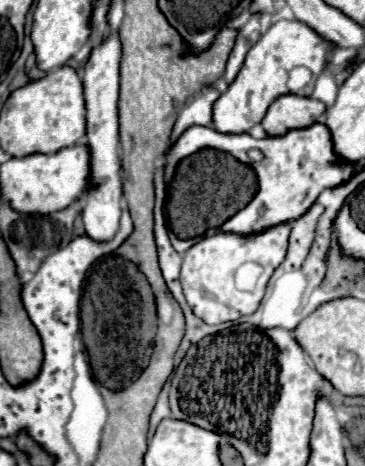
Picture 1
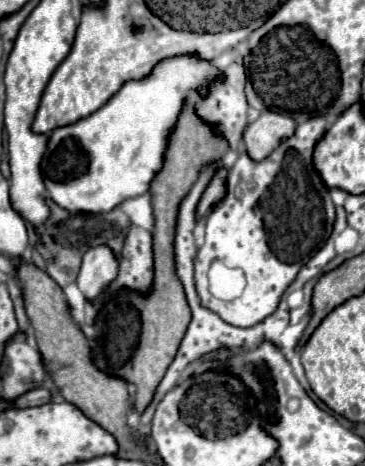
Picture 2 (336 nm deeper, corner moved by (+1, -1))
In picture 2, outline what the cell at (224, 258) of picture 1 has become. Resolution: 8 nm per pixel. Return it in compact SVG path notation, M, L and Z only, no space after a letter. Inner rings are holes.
M313 118L313 120L307 120L307 122L297 126L297 130L295 130L297 138L293 134L291 138L283 140L271 152L271 156L267 156L261 162L253 162L243 152L239 156L239 160L235 162L235 166L227 174L227 194L225 194L225 198L221 202L217 202L215 208L207 214L205 244L199 248L197 258L195 258L195 284L197 284L201 304L205 308L213 310L215 314L219 314L225 322L229 322L233 326L243 326L243 328L255 326L261 320L265 320L269 314L273 314L279 306L283 292L295 280L301 266L305 266L305 262L311 260L325 246L327 238L331 236L333 222L335 222L335 204L331 200L329 188L323 184L319 172L315 172L315 166L313 166L315 144L319 142L319 136L323 136L325 130L327 130L325 120ZM215 260L221 260L229 268L241 268L243 270L243 274L247 278L247 286L245 286L245 292L239 298L225 302L225 300L215 298L209 292L207 270Z

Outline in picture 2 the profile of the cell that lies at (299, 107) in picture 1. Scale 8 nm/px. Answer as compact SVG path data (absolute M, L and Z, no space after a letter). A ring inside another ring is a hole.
M263 112L255 122L251 122L245 132L245 148L251 160L267 158L283 140L291 138L295 132L295 122L277 112Z

